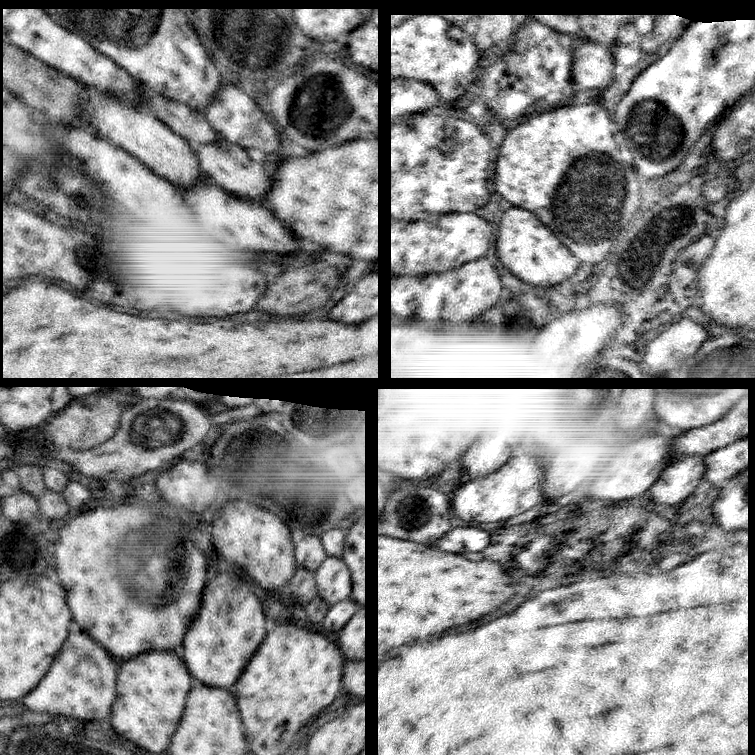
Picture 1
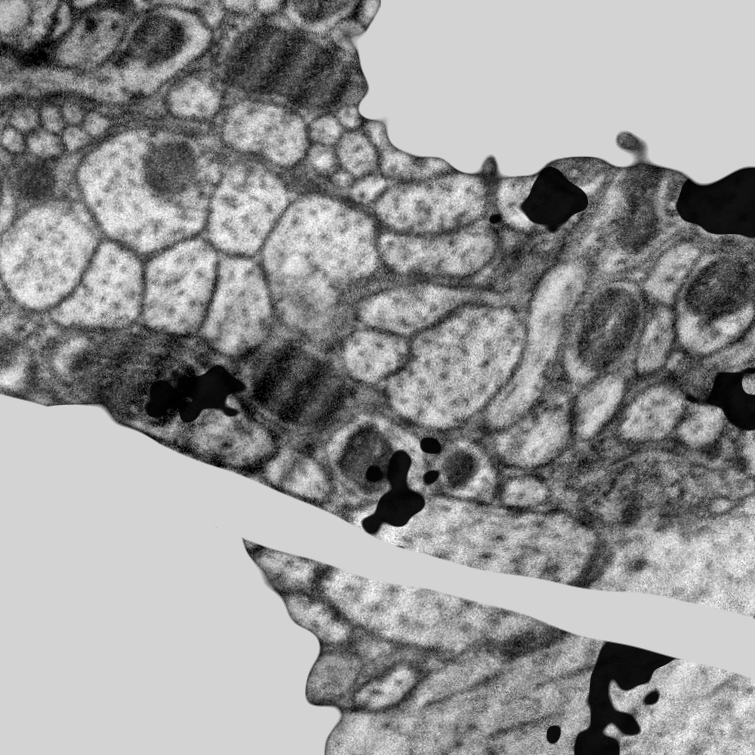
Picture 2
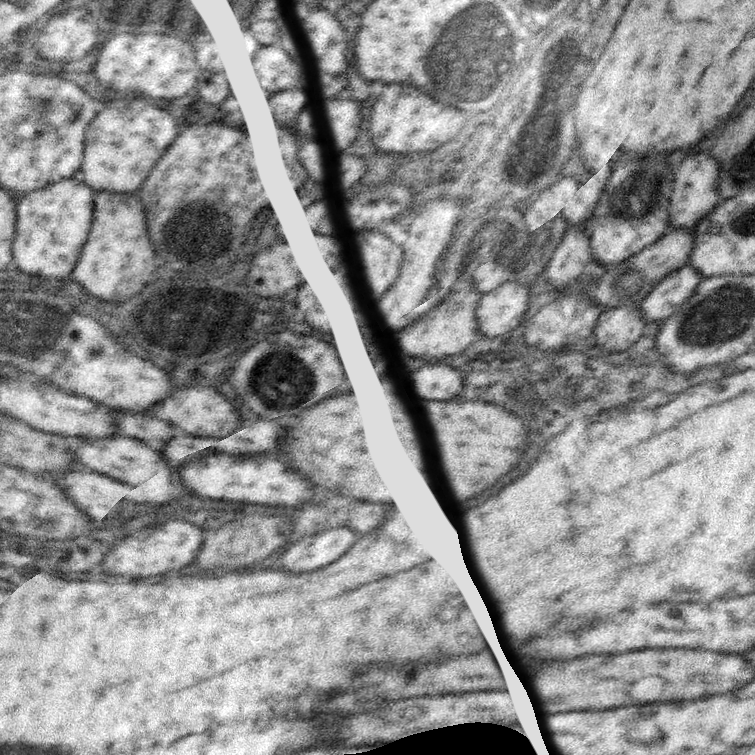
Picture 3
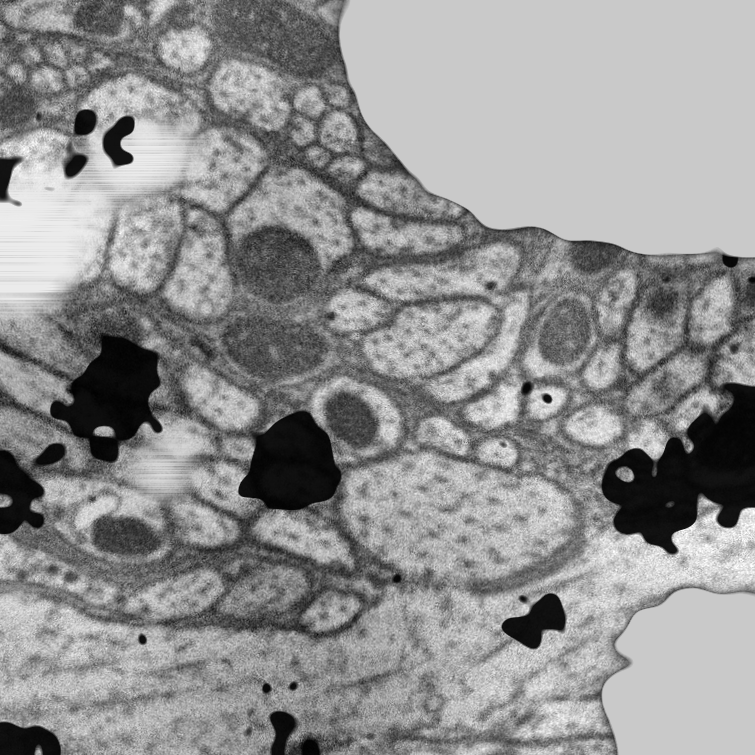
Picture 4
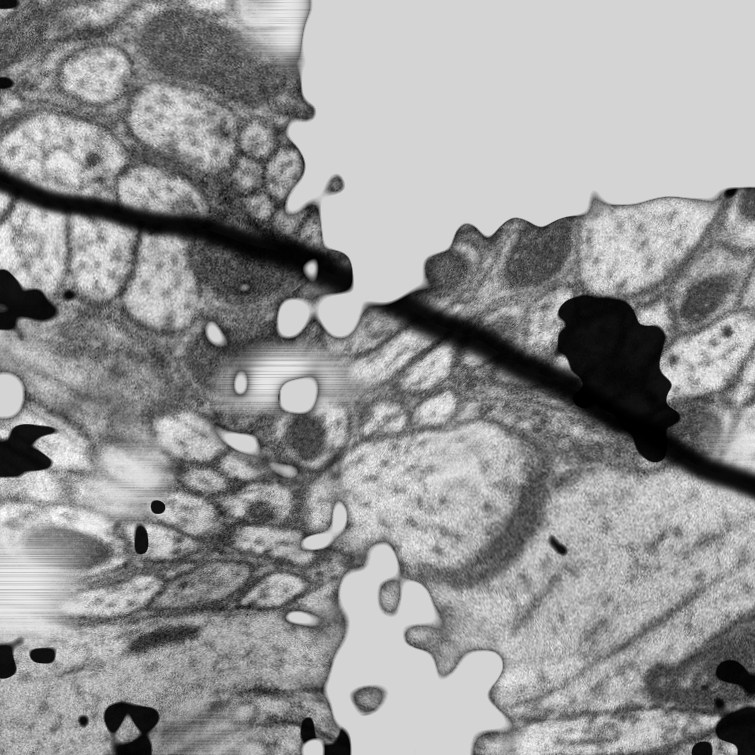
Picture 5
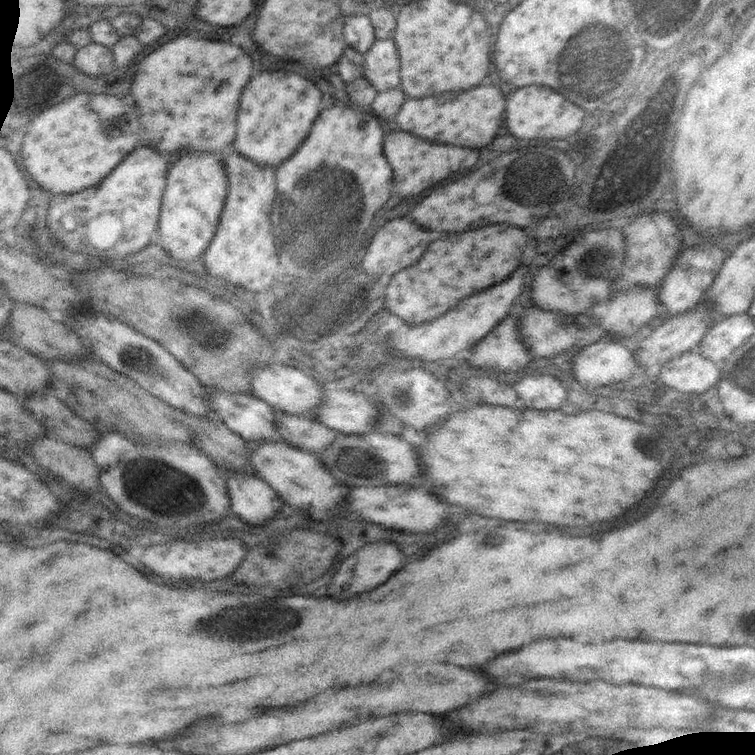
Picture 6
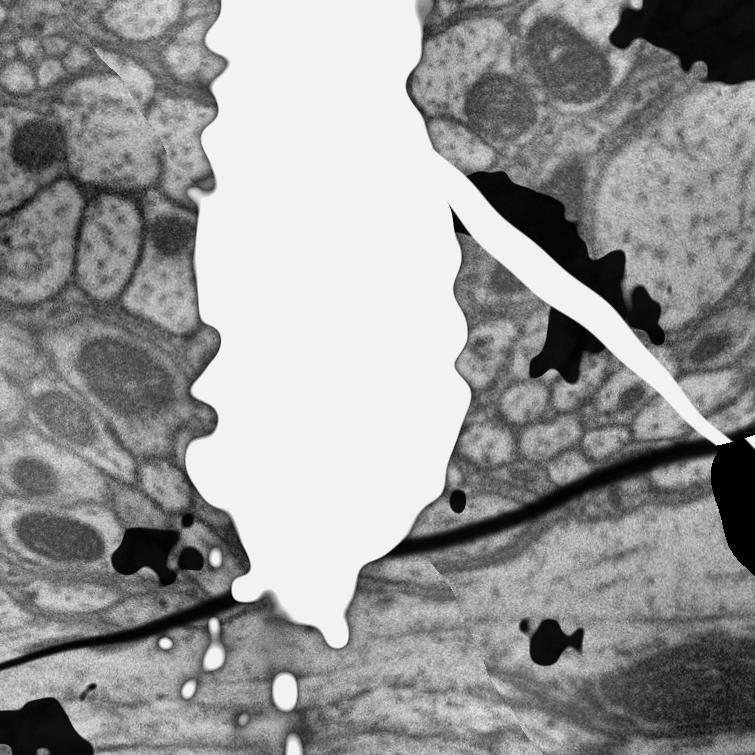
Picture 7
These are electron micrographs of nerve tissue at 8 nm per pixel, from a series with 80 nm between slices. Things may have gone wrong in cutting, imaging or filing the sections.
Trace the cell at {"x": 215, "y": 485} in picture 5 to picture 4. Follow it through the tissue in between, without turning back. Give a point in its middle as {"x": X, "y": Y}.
{"x": 245, "y": 449}

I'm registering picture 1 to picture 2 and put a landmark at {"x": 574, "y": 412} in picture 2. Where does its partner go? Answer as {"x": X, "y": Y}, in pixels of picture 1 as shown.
{"x": 536, "y": 480}

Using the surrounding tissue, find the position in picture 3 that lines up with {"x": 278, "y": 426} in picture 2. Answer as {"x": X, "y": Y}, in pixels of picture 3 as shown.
{"x": 163, "y": 359}

